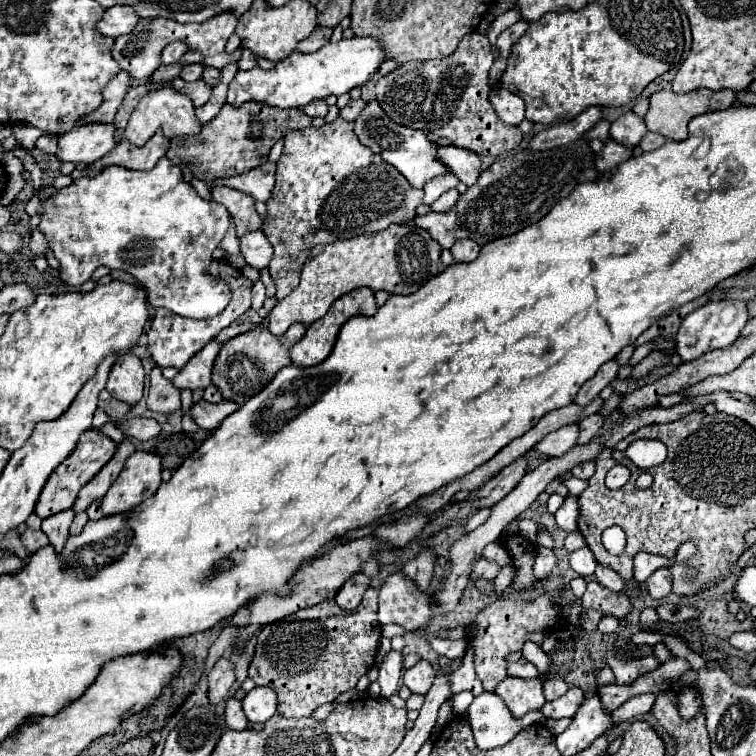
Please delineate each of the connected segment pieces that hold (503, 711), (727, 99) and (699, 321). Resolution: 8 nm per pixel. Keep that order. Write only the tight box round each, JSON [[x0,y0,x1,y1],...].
[[465,693,545,749],[645,89,737,141],[675,301,747,361]]

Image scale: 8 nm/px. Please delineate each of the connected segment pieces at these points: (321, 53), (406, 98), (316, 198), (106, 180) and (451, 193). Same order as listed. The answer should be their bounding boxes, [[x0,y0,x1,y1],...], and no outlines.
[[227,37,385,107],[375,31,519,155],[261,117,421,299],[39,157,231,319],[431,189,459,213]]

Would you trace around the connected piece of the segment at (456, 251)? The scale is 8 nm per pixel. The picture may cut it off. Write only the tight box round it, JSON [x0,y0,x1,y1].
[451,239,481,263]

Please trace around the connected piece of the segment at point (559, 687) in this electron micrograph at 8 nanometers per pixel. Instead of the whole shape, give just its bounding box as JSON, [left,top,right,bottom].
[543,679,569,701]

